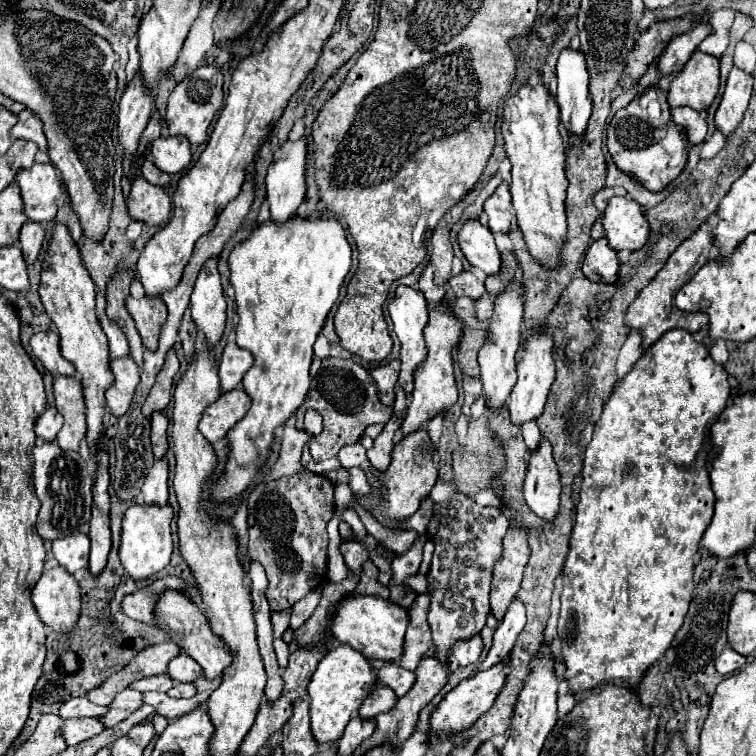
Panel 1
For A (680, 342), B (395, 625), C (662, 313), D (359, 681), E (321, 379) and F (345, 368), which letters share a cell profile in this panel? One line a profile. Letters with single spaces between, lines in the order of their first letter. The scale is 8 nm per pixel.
A
B
C
D
E F

